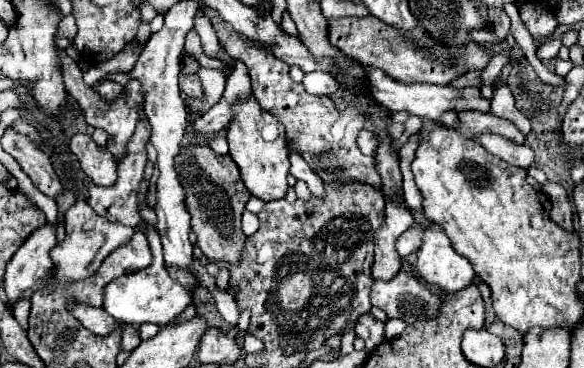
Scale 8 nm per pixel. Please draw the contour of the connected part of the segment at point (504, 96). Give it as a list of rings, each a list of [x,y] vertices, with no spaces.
[[[504,83],[495,89],[493,93],[493,99],[491,99],[491,107],[489,107],[489,113],[491,115],[497,115],[497,117],[507,117],[507,121],[515,123],[517,129],[521,127],[525,135],[531,133],[531,125],[529,125],[529,119],[515,107],[515,99],[509,91],[509,86],[507,83]]]

